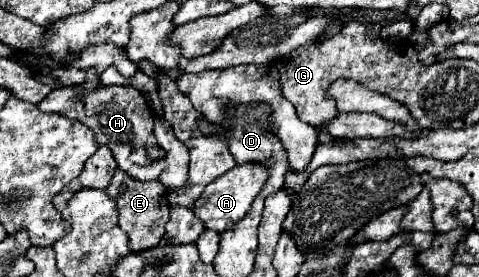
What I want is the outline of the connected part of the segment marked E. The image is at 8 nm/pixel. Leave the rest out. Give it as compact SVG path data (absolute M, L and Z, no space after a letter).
M116 168L114 176L112 176L112 180L104 192L116 202L118 224L128 234L132 252L156 246L160 242L160 238L164 236L164 226L168 222L170 202L168 202L168 196L164 192L164 186L160 186L158 180L138 182L134 178L128 178L128 174L124 170Z

